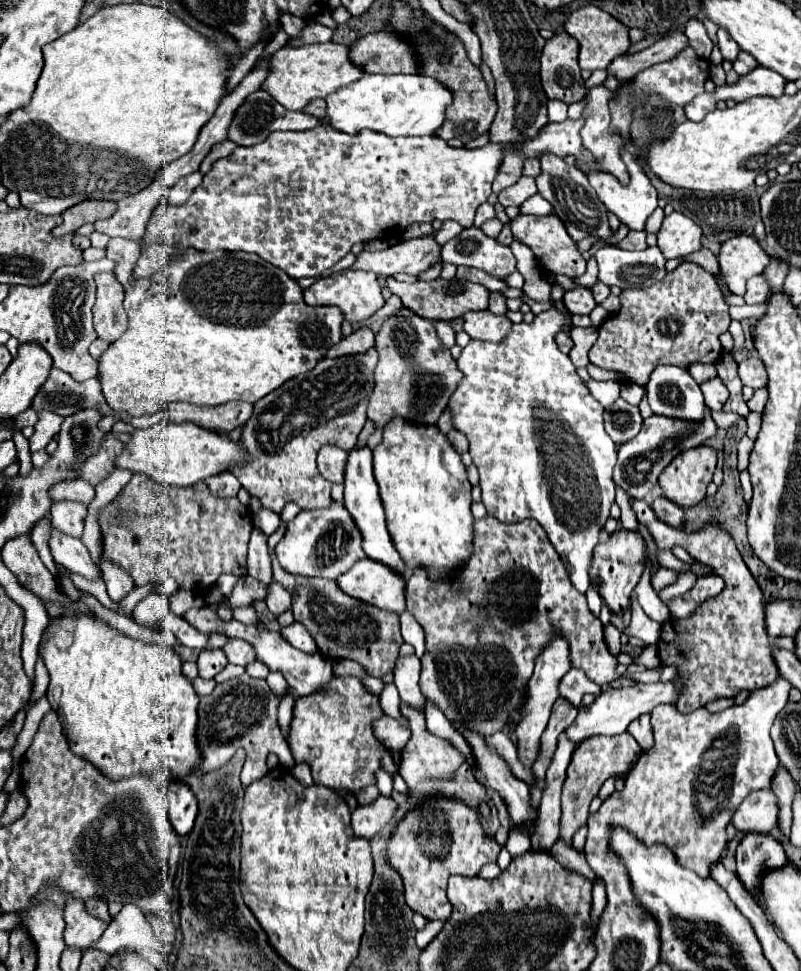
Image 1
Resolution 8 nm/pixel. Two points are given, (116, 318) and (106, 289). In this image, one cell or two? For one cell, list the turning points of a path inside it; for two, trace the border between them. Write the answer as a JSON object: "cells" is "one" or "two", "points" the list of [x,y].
{"cells":"one","points":[[118,317]]}

